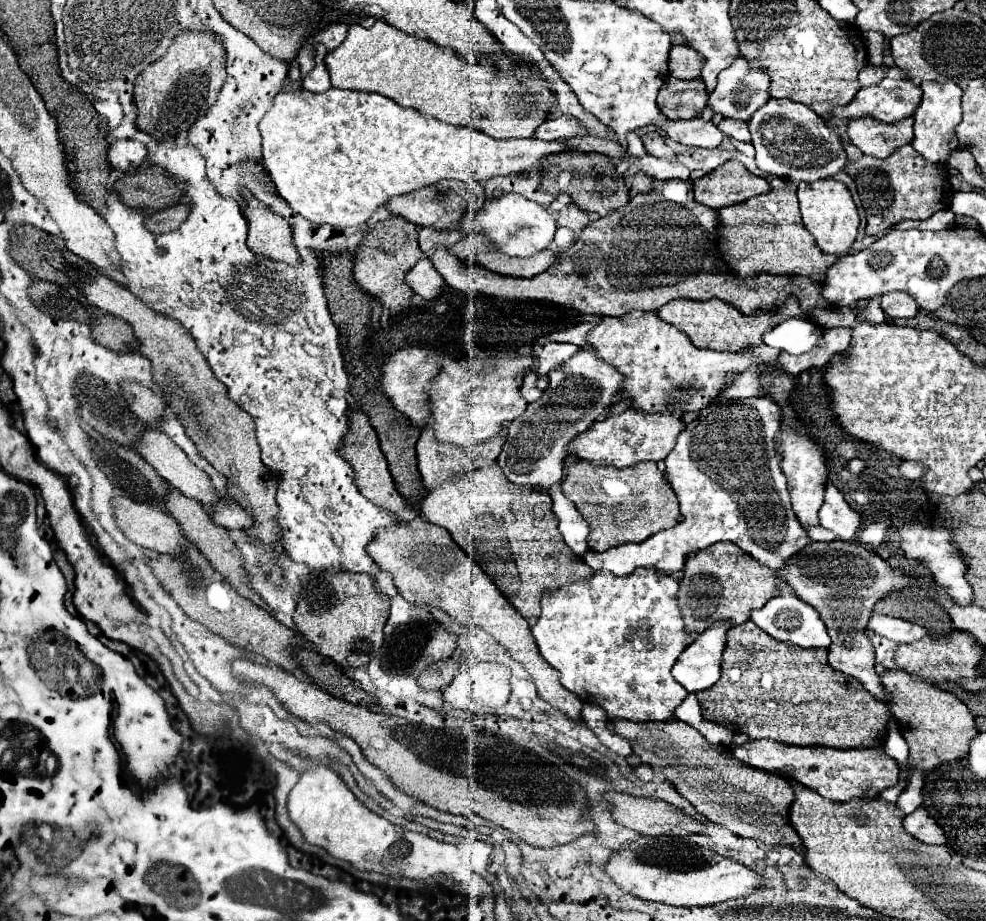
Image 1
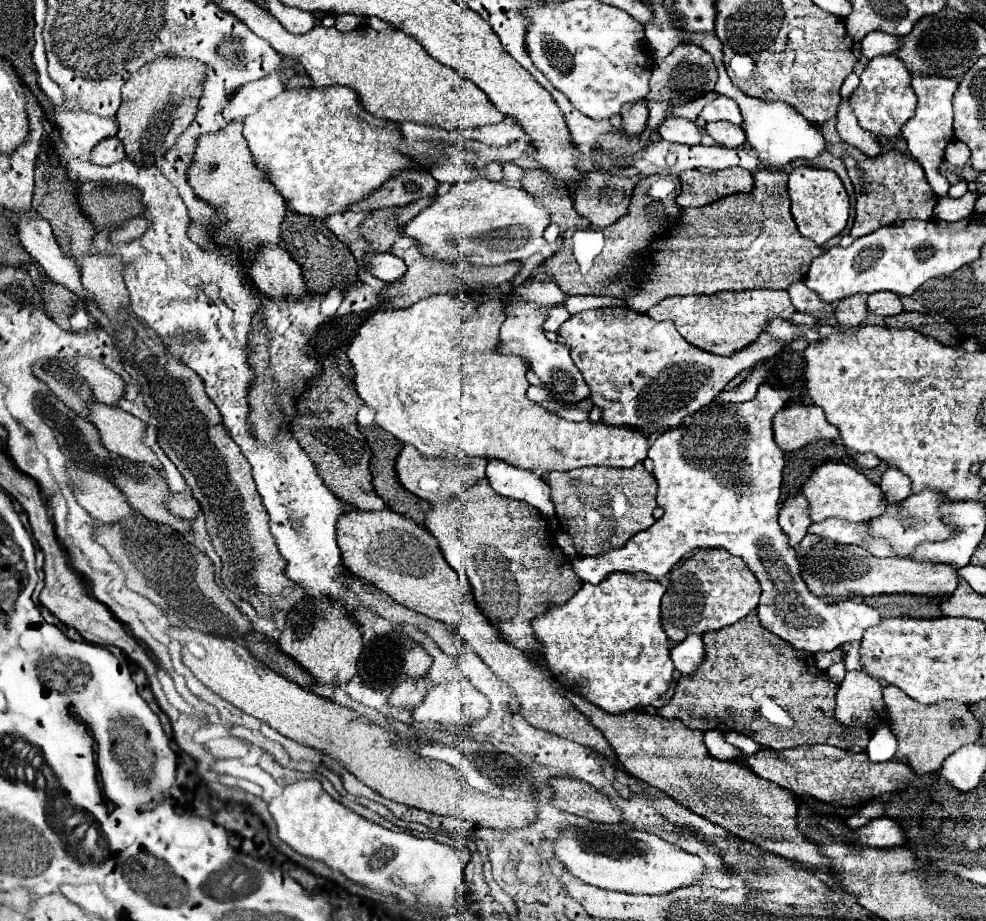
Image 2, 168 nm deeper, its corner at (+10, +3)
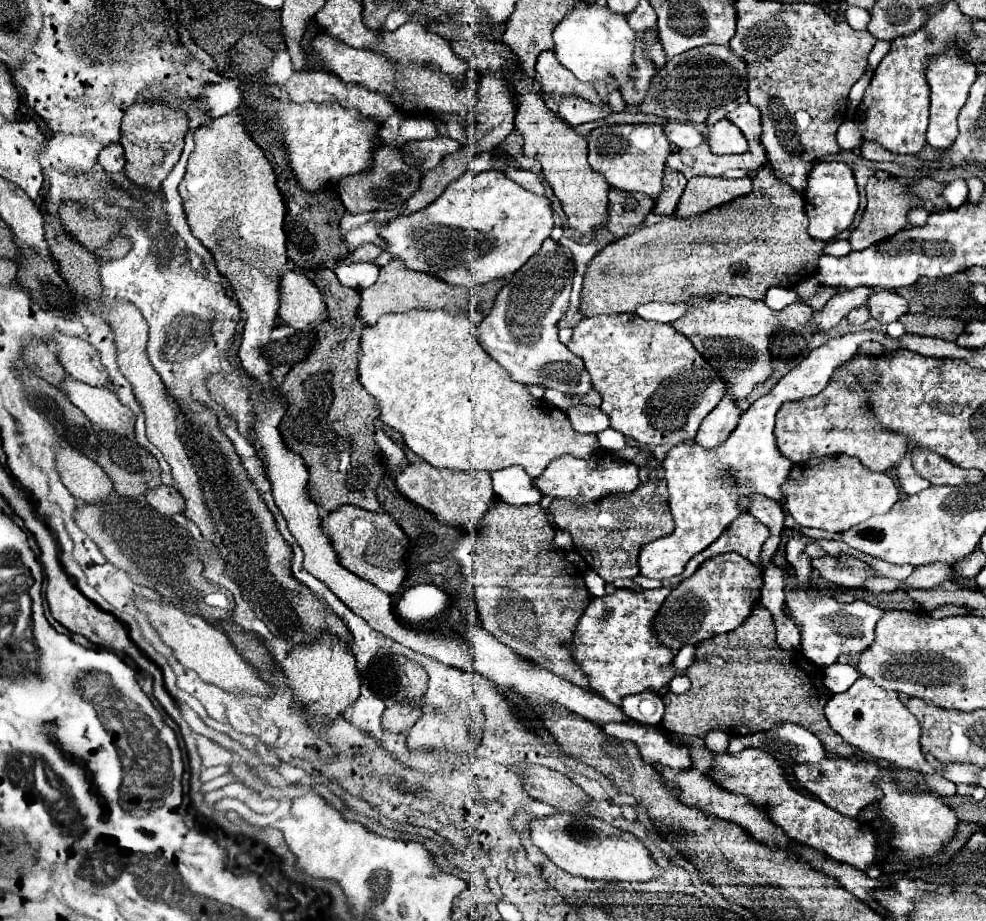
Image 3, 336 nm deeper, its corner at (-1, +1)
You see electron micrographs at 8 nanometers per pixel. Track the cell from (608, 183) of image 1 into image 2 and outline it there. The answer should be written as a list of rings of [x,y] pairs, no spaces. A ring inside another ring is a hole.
[[[587,172],[575,190],[575,210],[593,226],[605,228],[627,212],[631,190],[631,178]]]

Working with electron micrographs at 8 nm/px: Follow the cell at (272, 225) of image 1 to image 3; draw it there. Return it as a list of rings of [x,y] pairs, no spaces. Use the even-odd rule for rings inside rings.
[[[286,272],[280,282],[280,308],[278,316],[282,324],[296,330],[308,324],[328,320],[326,302],[316,286],[302,272]]]

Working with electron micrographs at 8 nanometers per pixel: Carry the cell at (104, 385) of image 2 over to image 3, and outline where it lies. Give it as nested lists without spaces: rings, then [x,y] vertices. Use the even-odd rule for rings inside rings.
[[[54,334],[52,342],[58,348],[60,364],[68,374],[92,386],[106,386],[108,374],[100,362],[100,354],[96,352],[96,348],[68,334]]]

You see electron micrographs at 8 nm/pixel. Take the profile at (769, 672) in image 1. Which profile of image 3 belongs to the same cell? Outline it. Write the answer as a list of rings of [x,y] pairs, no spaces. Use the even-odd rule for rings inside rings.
[[[756,604],[736,630],[700,642],[694,664],[686,670],[686,676],[692,682],[688,692],[664,694],[666,712],[662,726],[668,732],[704,738],[710,730],[724,730],[728,736],[746,736],[768,730],[780,722],[796,722],[814,732],[828,752],[840,754],[842,758],[854,754],[864,756],[858,748],[848,746],[824,716],[824,704],[832,692],[822,684],[822,668],[800,654],[778,650],[772,614],[762,604]]]

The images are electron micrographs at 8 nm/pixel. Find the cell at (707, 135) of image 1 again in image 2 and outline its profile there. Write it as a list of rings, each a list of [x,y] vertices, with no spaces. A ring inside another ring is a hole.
[[[667,118],[661,124],[661,136],[667,142],[677,142],[677,144],[699,144],[701,142],[701,130],[695,122],[687,118]]]

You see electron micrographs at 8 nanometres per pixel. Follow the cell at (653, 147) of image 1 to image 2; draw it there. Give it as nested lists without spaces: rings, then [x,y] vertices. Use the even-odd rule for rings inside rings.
[[[645,104],[627,106],[621,110],[621,118],[623,118],[623,126],[621,126],[623,132],[631,138],[637,138],[647,128],[647,106]]]

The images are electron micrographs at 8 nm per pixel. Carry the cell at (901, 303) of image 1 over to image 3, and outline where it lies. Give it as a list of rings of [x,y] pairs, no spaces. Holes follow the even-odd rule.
[[[878,290],[866,300],[866,308],[874,320],[880,324],[890,324],[908,312],[908,302],[892,290]]]

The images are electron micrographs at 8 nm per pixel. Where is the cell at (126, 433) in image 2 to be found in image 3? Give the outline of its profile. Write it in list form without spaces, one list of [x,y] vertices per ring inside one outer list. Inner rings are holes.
[[[68,374],[60,382],[60,390],[64,390],[66,398],[76,408],[80,408],[94,426],[130,438],[134,436],[136,418],[124,404],[120,404],[118,396],[112,390],[84,384]]]

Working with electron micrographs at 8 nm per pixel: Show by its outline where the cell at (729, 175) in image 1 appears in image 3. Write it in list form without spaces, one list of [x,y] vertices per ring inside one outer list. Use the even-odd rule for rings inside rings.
[[[694,176],[688,180],[686,190],[678,202],[676,216],[696,216],[702,212],[708,212],[716,206],[728,204],[740,196],[750,194],[752,180],[748,176],[744,178],[712,178],[712,176]]]

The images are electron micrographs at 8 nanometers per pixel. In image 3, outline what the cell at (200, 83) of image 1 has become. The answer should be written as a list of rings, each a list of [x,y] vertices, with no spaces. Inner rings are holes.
[[[136,102],[122,120],[120,144],[124,148],[124,174],[140,188],[158,190],[170,174],[184,148],[184,134],[188,132],[188,118],[184,112],[174,110],[162,102]]]

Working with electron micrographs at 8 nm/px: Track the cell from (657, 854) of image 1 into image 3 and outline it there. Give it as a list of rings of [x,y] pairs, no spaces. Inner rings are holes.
[[[554,814],[530,822],[530,840],[538,846],[558,868],[568,874],[592,880],[630,880],[644,882],[660,874],[648,848],[630,832],[622,832],[598,818],[578,814]]]

